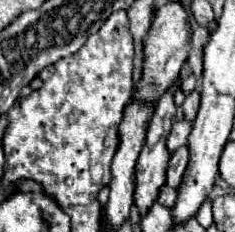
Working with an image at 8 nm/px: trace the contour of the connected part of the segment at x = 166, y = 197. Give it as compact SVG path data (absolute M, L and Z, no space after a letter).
M163 185L157 201L159 201L161 205L165 205L167 209L173 209L173 207L175 207L175 201L177 201L177 191L175 191L173 187L169 187L169 185Z

